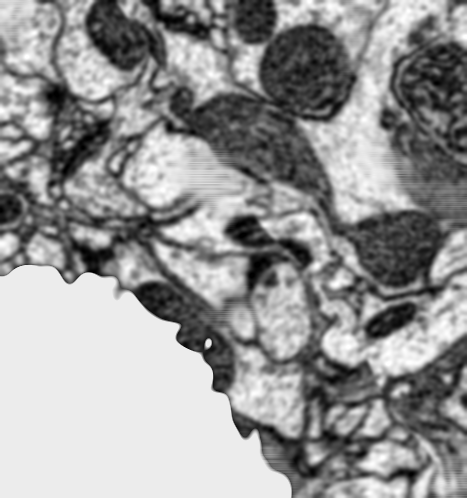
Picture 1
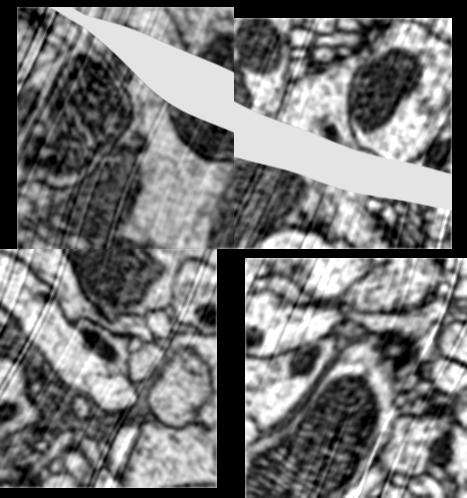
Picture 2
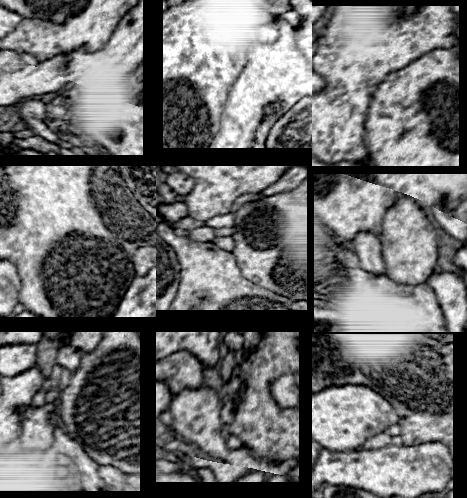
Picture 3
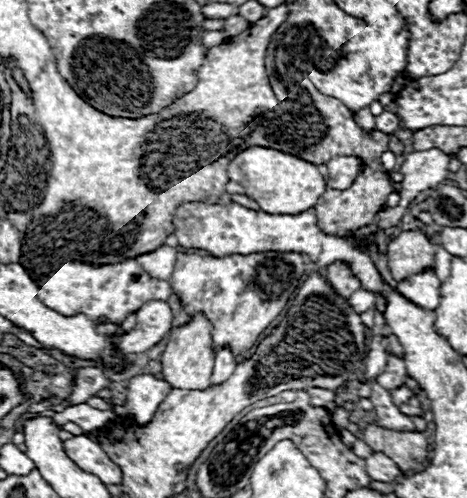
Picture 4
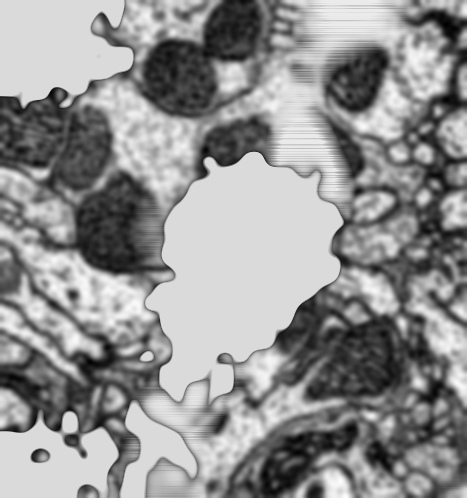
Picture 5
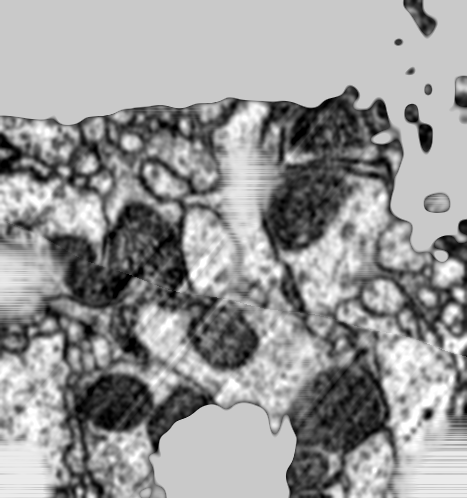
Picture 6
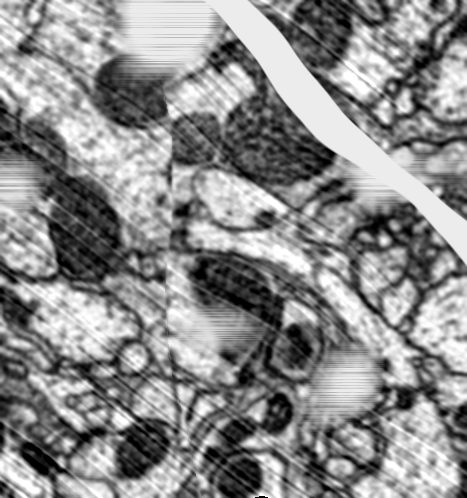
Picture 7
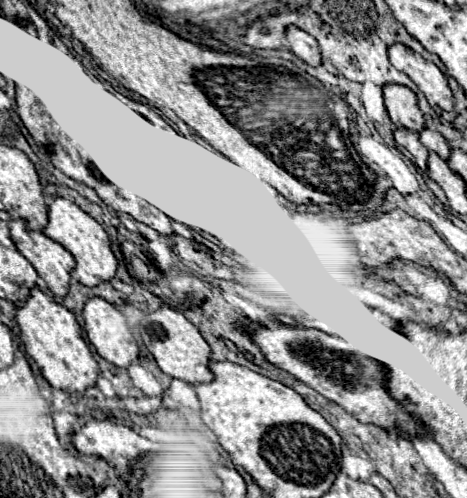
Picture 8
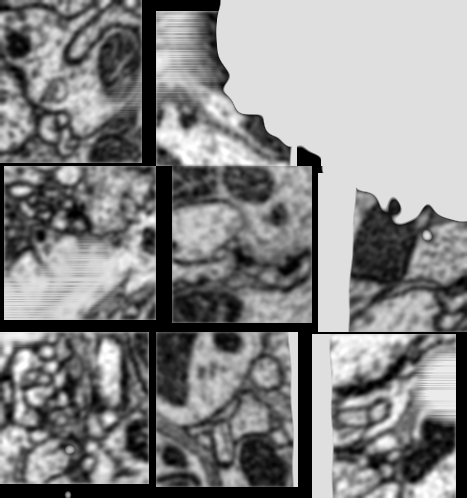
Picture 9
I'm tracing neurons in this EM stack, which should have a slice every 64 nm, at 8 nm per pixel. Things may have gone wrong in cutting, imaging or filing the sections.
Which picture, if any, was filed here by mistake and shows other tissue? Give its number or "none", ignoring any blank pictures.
8

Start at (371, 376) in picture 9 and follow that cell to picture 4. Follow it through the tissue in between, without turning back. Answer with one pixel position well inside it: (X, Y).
(107, 293)

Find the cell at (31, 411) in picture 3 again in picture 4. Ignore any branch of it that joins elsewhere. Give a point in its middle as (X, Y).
(395, 376)

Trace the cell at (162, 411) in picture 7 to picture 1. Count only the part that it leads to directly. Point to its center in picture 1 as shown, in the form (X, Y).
(280, 301)

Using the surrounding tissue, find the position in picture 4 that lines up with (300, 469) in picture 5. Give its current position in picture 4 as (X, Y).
(256, 447)

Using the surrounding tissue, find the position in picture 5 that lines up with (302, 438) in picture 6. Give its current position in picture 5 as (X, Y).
(112, 174)

